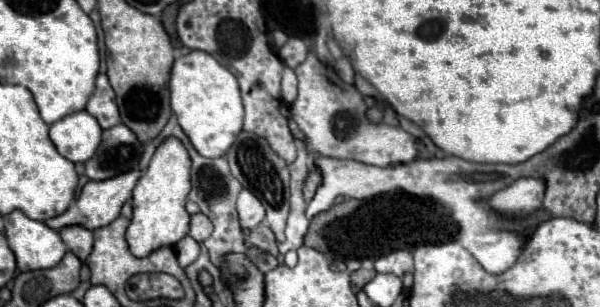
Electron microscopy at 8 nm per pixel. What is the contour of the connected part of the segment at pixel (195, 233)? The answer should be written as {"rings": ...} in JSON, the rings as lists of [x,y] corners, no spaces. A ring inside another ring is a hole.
{"rings":[[[201,212],[191,216],[191,224],[189,226],[191,226],[189,236],[193,236],[197,242],[205,242],[209,238],[209,234],[213,232],[213,222]]]}

